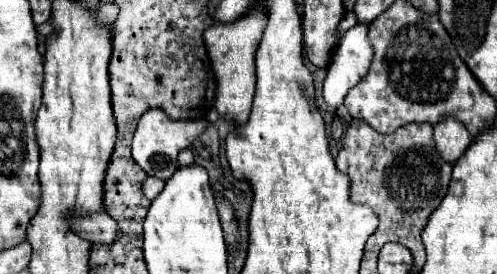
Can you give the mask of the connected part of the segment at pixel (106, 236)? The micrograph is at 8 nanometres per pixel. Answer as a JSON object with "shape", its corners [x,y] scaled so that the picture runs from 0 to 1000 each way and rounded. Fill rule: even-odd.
{"shape":[[[213,774],[161,788],[149,803],[145,832],[189,891],[225,891],[237,869],[237,810],[229,796],[217,796]]]}

